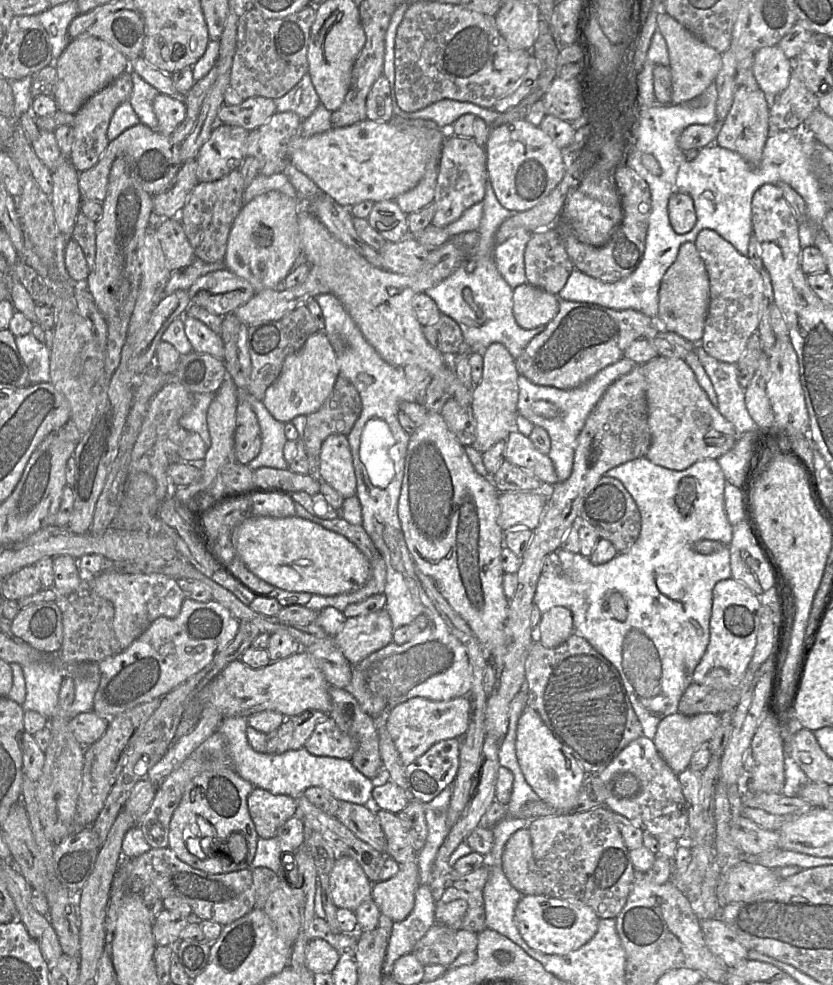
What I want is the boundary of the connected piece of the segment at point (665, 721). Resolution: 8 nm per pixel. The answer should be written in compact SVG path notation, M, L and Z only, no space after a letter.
M680 712L664 717L658 724L653 743L673 772L679 774L689 767L691 757L703 742L709 742L721 722L721 715L701 713L684 715Z

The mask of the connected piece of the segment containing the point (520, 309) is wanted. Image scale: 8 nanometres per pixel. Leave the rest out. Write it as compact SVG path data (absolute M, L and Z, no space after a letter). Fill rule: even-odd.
M528 282L513 289L513 315L524 329L546 326L558 313L558 296Z

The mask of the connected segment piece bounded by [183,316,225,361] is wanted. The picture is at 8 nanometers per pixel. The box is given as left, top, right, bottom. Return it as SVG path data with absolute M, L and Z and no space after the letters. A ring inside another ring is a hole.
M183 316L185 334L193 351L206 353L224 361L224 344L219 334L213 332L196 318Z

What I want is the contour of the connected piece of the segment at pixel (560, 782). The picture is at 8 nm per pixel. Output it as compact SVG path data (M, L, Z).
M529 706L522 712L516 734L516 756L527 783L540 800L558 812L569 812L575 805L585 772Z

